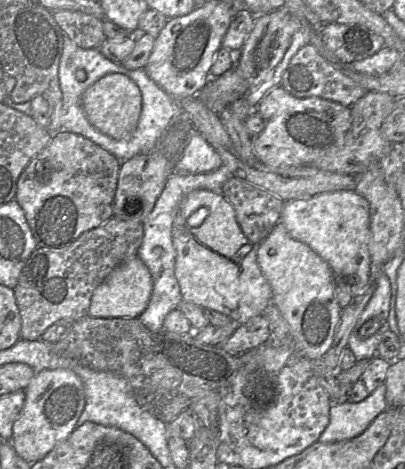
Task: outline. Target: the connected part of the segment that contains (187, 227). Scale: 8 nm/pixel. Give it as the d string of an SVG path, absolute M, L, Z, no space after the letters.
M197 189L187 194L176 213L172 226L172 240L176 252L175 277L182 300L228 316L237 325L262 315L273 302L273 292L257 263L257 246L242 232L232 204L221 194Z

